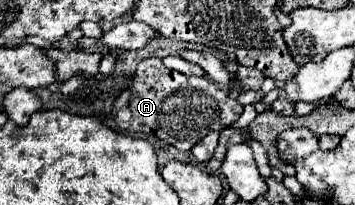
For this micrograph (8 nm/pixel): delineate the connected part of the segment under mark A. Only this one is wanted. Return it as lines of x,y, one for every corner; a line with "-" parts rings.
153,56
141,60
135,70
135,82
115,100
117,126
131,134
153,134
159,140
189,152
211,130
221,130
239,120
243,106
227,96
227,90
217,88
209,78
185,76
163,66
163,60

